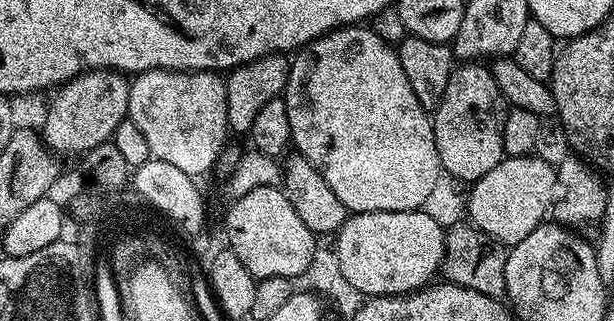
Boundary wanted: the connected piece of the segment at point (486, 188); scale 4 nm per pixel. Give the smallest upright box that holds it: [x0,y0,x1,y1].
[467,154,557,248]

